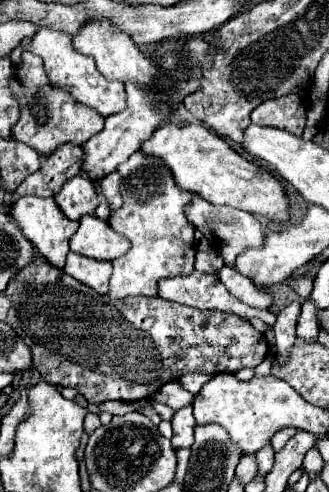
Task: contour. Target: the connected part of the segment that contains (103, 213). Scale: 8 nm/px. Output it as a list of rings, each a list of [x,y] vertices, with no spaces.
[[[94,181],[94,189],[96,189],[98,199],[100,199],[100,205],[98,205],[98,209],[96,209],[96,217],[102,219],[102,221],[108,221],[108,217],[110,217],[110,207],[108,207],[108,203],[106,203],[106,197],[104,197],[102,189],[100,189],[100,181]]]

